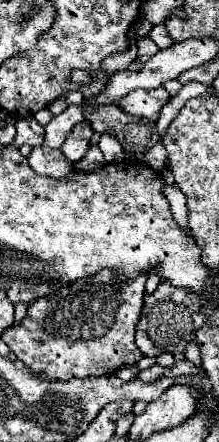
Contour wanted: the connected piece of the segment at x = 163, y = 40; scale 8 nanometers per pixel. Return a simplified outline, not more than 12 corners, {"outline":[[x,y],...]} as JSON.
{"outline":[[164,24],[154,26],[148,36],[158,48],[168,48],[172,38]]}

